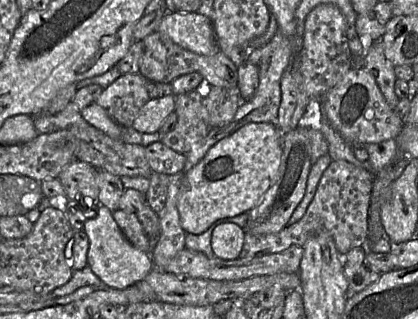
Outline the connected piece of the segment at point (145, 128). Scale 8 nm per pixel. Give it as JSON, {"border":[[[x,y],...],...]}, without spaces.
{"border":[[[167,95],[157,99],[150,99],[139,111],[131,128],[144,133],[159,131],[165,119],[174,112],[175,96]]]}

